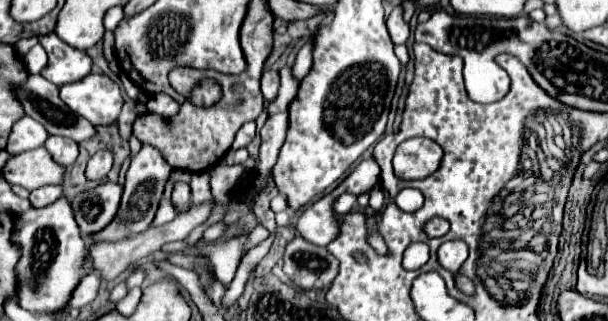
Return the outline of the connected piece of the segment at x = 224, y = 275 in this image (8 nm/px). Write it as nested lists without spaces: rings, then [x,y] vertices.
[[[255,226],[249,234],[233,236],[233,238],[227,238],[227,240],[215,240],[215,242],[197,240],[191,246],[201,250],[211,260],[217,280],[223,286],[229,286],[235,278],[235,272],[237,272],[243,256],[267,238],[269,238],[267,228],[265,226]]]

